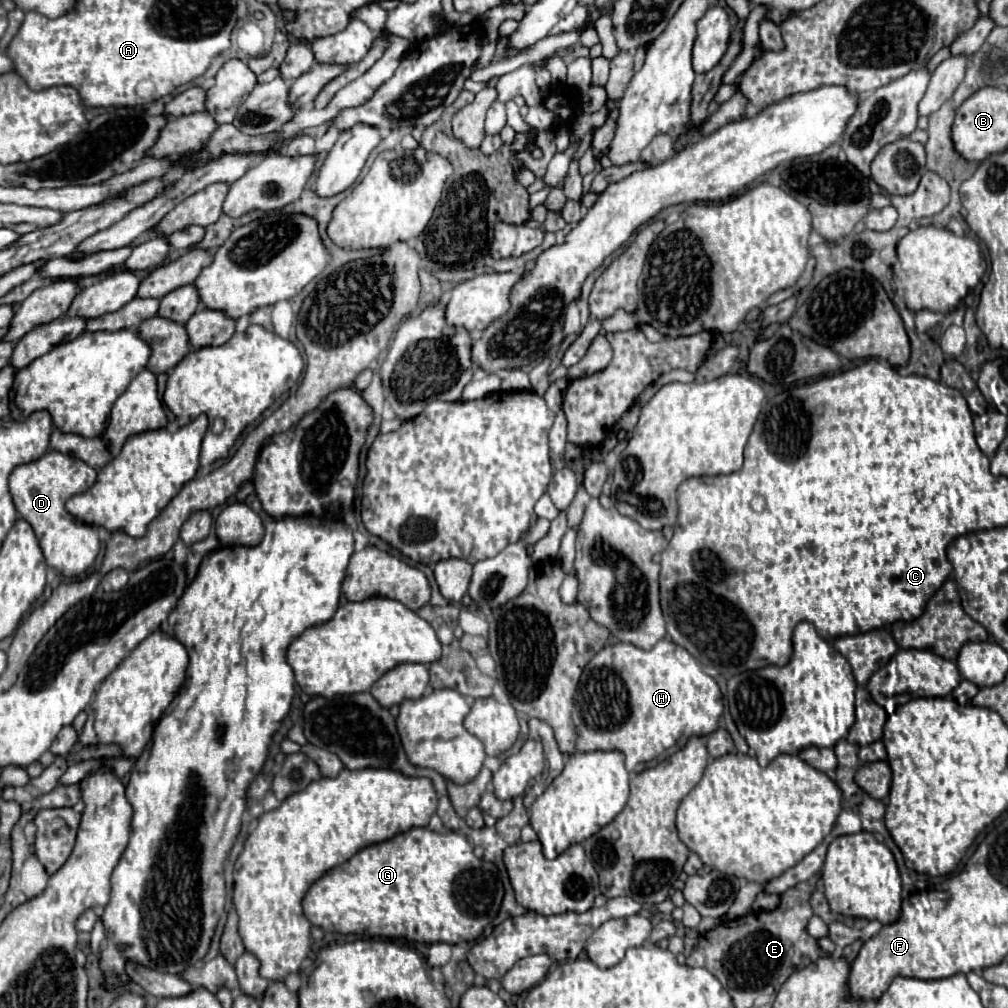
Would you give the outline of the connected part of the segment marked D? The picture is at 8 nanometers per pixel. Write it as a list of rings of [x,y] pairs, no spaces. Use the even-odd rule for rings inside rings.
[[[47,451],[41,459],[15,467],[9,477],[9,491],[13,503],[21,519],[25,519],[33,527],[41,551],[45,555],[47,567],[55,569],[65,577],[81,575],[87,567],[93,565],[95,557],[99,555],[99,537],[97,537],[99,529],[95,525],[77,523],[65,511],[65,501],[73,495],[89,491],[95,479],[97,471],[93,467],[59,451]]]

